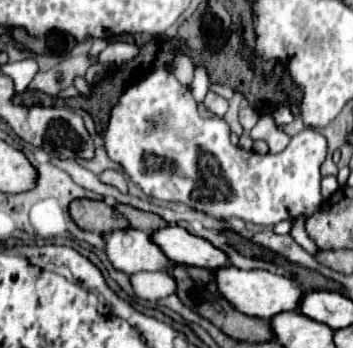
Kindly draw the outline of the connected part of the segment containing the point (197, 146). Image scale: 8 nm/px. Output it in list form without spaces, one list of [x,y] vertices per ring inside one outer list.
[[[158,68],[128,88],[120,96],[120,102],[112,108],[110,122],[104,132],[106,152],[150,198],[182,202],[194,210],[214,216],[216,220],[240,218],[260,226],[276,226],[282,220],[310,218],[320,210],[324,204],[320,194],[320,166],[328,154],[328,144],[322,134],[306,128],[292,136],[290,144],[280,154],[246,152],[234,146],[228,138],[228,124],[222,120],[224,112],[228,110],[228,102],[222,96],[208,92],[206,110],[212,114],[212,118],[202,118],[190,90],[182,86],[168,68]]]

